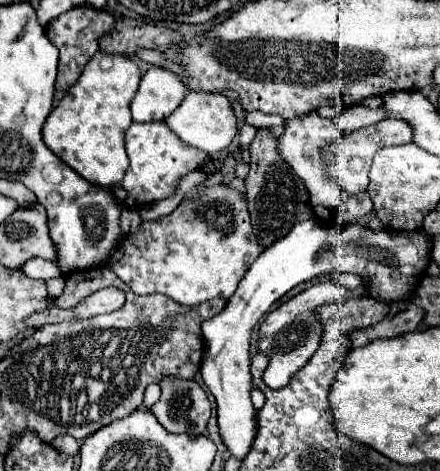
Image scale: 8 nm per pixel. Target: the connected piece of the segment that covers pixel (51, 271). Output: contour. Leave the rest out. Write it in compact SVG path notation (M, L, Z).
M30 259L26 261L26 265L22 265L22 271L28 277L36 277L36 279L52 279L52 277L60 277L60 265L56 261L46 261L46 259Z

